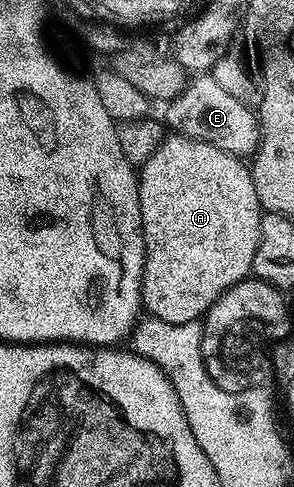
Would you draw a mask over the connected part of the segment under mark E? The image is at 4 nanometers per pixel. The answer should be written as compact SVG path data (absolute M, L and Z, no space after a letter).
M210 73L196 74L166 107L165 123L174 134L217 145L217 149L240 157L250 157L259 148L258 114L248 104L237 101L237 97L221 89Z

